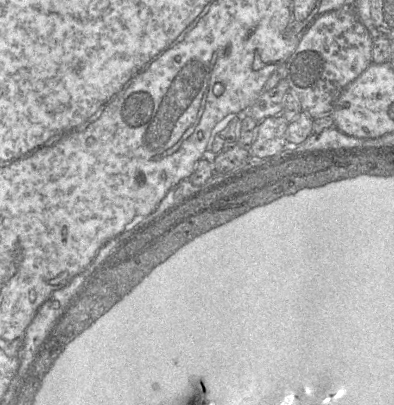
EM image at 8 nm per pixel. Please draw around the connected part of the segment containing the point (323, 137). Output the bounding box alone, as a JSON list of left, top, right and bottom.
[276,127,369,161]

